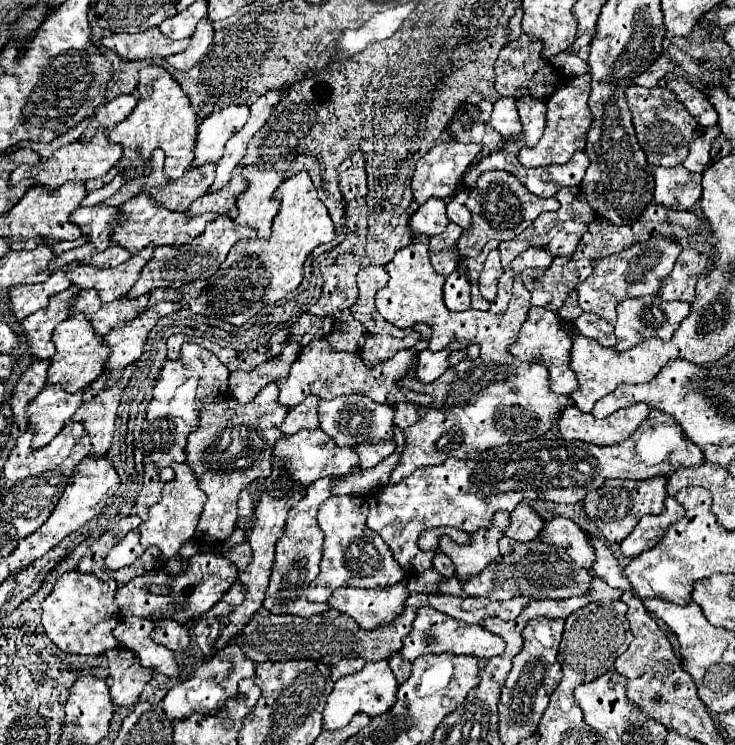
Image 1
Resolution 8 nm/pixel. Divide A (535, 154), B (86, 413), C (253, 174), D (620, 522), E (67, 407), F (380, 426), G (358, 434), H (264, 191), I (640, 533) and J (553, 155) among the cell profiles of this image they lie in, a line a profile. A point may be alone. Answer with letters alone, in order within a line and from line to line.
A J
B
C H
D
E
F G
I

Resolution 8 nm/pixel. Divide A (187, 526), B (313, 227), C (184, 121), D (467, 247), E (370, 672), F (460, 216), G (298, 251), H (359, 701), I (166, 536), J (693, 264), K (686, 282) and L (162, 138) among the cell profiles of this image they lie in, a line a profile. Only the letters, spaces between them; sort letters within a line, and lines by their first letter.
A I
B G
C L
D
E H
F
J K

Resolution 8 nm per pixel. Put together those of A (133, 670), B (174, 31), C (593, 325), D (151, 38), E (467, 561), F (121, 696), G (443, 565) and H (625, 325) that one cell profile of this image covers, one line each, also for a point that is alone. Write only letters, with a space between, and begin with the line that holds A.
A F
B
C
D
E
G
H

